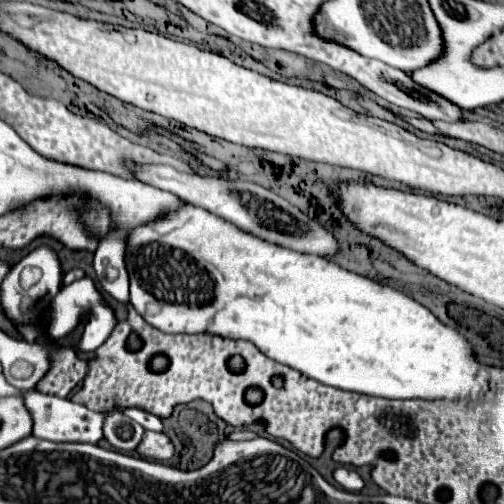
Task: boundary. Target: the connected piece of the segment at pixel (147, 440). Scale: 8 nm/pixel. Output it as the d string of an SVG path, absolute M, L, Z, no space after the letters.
M144 432L144 438L138 444L136 452L142 458L150 458L150 460L170 460L174 454L174 446L170 438L162 432Z

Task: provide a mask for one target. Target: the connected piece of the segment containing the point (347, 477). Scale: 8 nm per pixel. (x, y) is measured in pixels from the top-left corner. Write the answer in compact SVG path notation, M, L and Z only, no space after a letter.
M342 466L334 470L334 480L348 492L360 492L364 488L364 480L360 478L360 474Z

